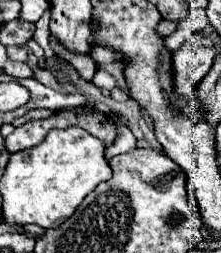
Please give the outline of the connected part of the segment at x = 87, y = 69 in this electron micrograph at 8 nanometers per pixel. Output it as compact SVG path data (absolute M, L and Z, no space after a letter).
M53 37L49 39L49 43L51 43L51 49L53 49L53 53L55 53L57 57L69 61L69 63L75 67L75 71L79 73L79 77L83 77L83 79L93 79L93 75L95 75L95 61L91 59L91 55L77 57L77 53L69 53L69 49L61 49L61 45L57 45L57 43L53 41Z

